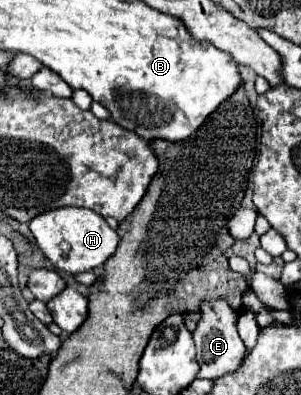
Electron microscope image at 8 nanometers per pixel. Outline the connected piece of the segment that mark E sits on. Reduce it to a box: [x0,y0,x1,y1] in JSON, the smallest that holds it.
[195,299,245,379]

